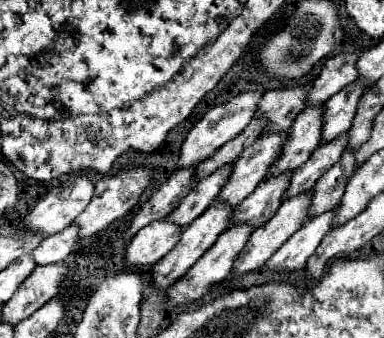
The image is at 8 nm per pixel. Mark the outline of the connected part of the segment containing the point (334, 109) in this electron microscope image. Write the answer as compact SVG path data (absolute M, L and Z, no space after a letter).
M357 81L353 85L343 87L337 95L333 95L325 107L323 107L323 129L321 129L321 145L337 139L341 133L345 133L355 117L357 103L361 95L365 93L363 81Z

